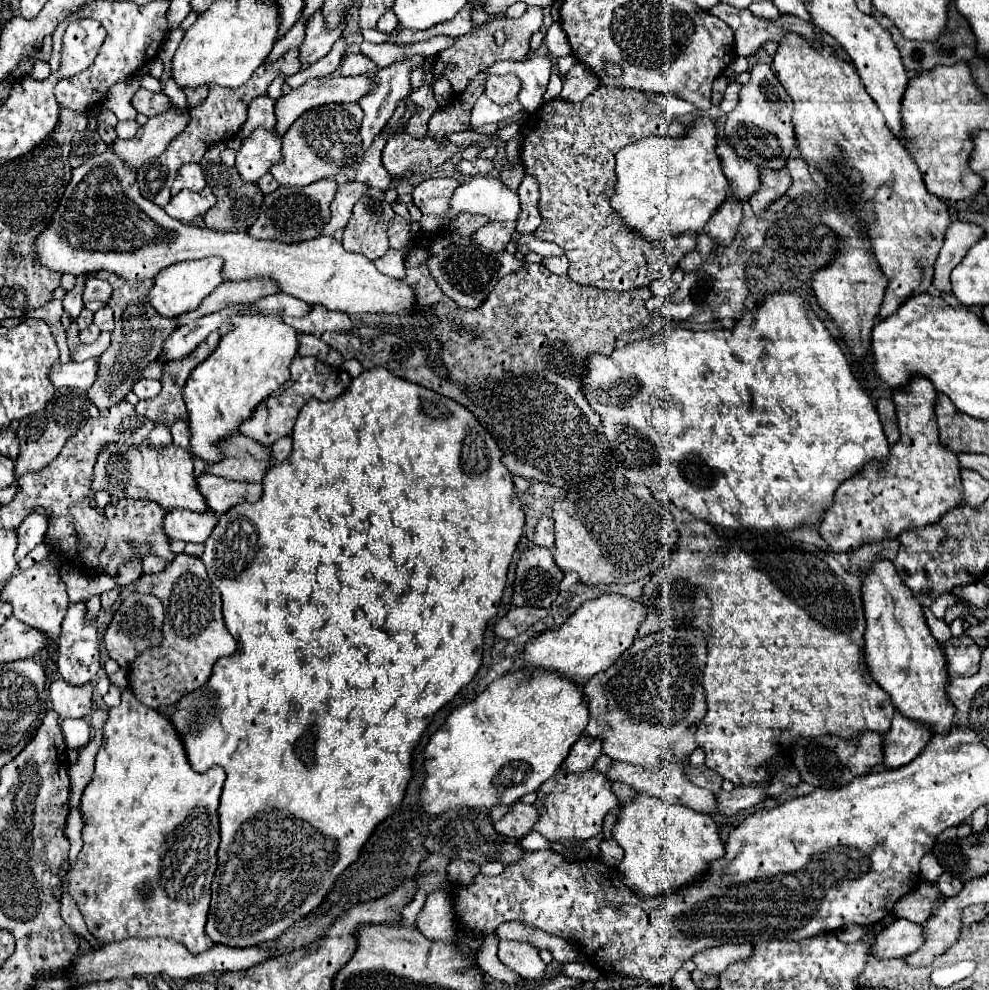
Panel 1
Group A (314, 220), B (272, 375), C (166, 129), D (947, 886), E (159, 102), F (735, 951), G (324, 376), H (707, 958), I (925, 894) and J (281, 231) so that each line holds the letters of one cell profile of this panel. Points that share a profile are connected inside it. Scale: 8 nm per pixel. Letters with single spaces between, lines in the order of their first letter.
A J
B
C
D
E
F H
G
I

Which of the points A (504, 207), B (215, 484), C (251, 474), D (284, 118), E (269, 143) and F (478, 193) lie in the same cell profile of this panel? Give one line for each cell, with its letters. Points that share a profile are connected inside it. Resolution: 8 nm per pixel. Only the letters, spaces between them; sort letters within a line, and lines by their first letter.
A F
B
C
D
E

